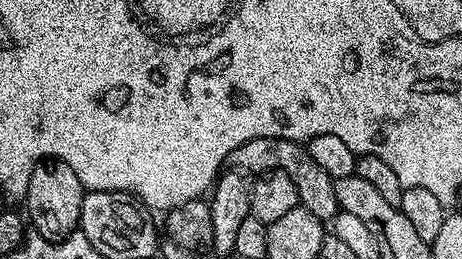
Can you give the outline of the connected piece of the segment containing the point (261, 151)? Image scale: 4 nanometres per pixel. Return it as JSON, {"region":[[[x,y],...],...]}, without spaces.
{"region":[[[256,137],[256,141],[244,141],[240,149],[232,149],[228,163],[231,168],[245,171],[251,177],[269,171],[288,173],[292,177],[292,185],[296,185],[299,204],[306,207],[308,213],[312,213],[317,219],[330,221],[339,212],[334,179],[328,177],[328,173],[324,173],[324,169],[320,169],[316,161],[312,161],[312,157],[301,142],[280,137]]]}

